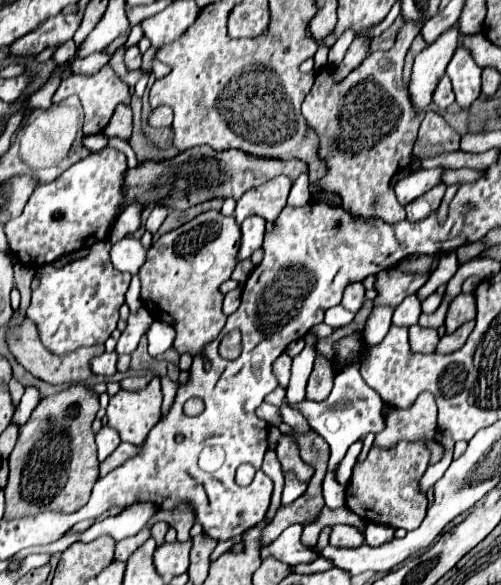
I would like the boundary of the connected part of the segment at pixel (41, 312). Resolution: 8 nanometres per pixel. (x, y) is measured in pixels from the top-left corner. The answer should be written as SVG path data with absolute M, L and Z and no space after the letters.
M100 241L94 243L90 247L90 255L78 261L72 261L64 267L52 267L52 265L44 265L36 271L36 275L40 277L38 287L32 291L32 303L26 311L26 317L32 319L38 325L40 331L40 339L44 343L44 347L56 355L68 355L72 351L76 351L76 347L84 347L84 345L96 345L96 343L104 343L112 331L116 329L118 323L118 309L124 303L124 293L128 291L130 285L130 275L116 271L110 263L110 241Z

